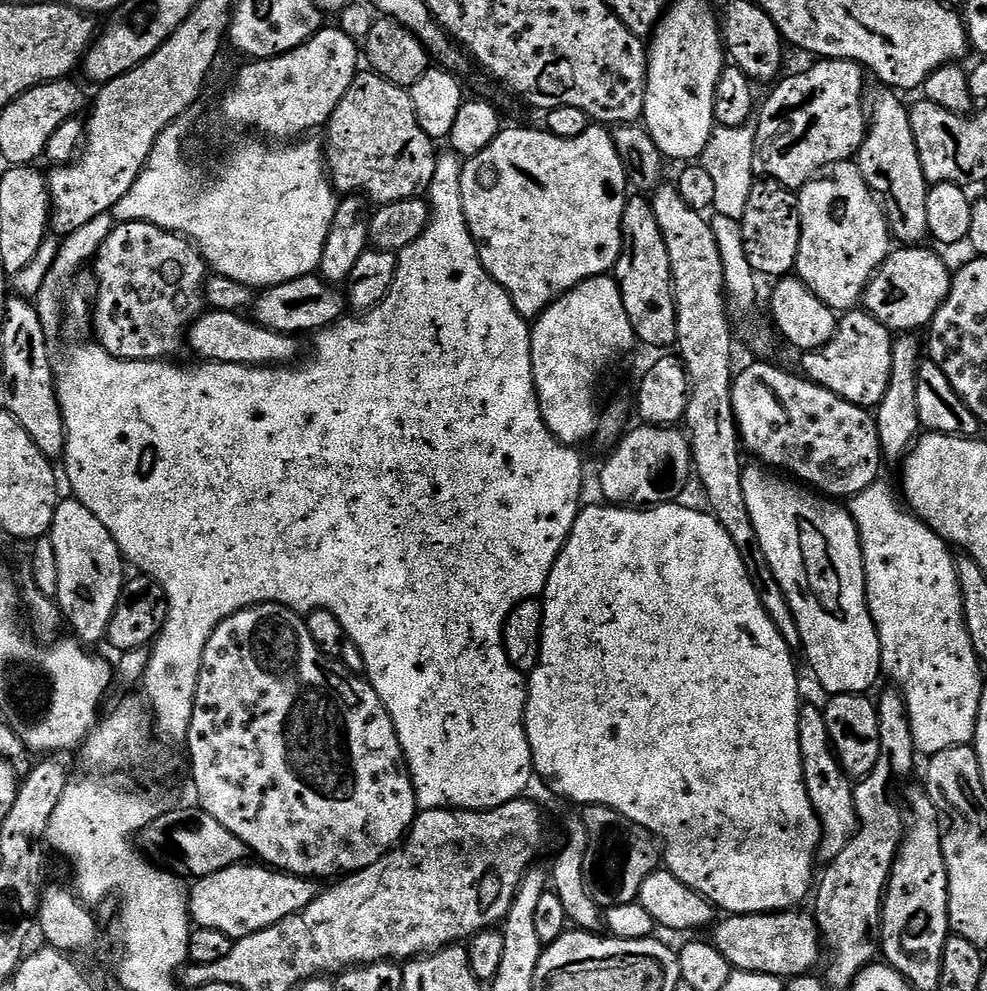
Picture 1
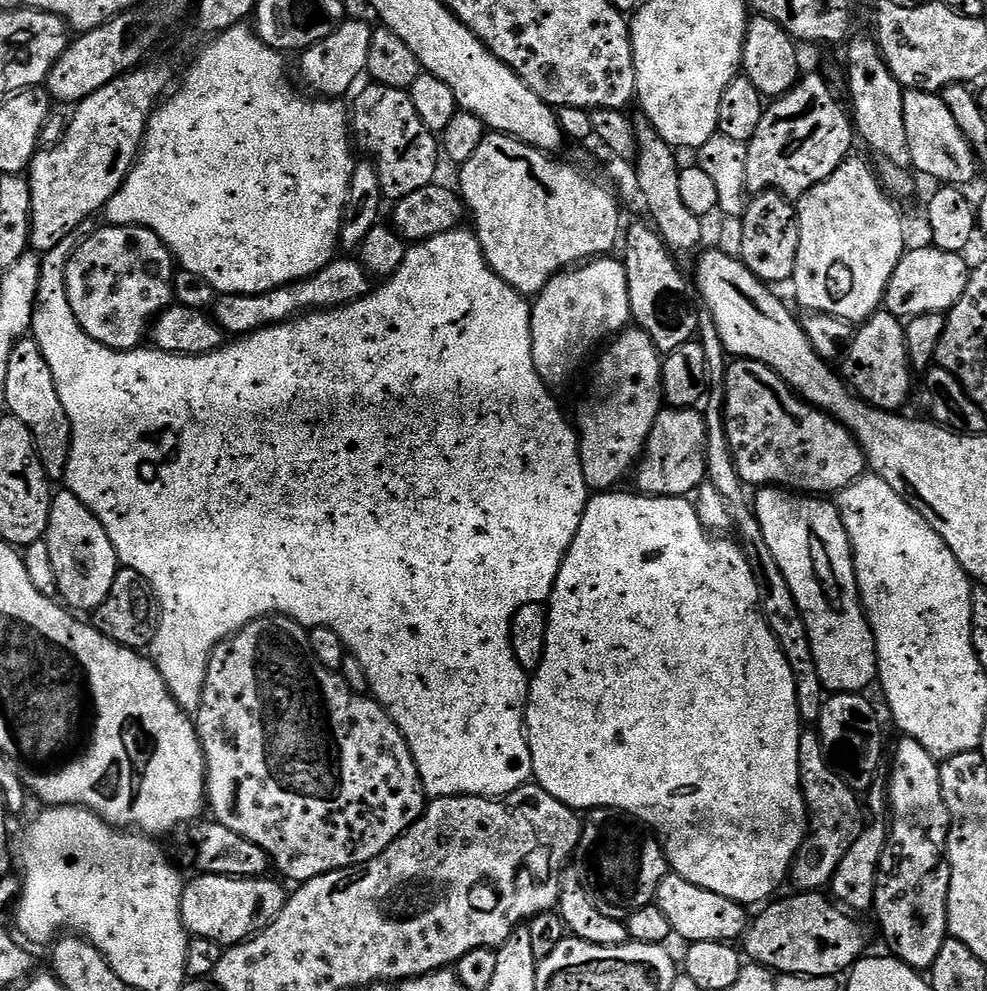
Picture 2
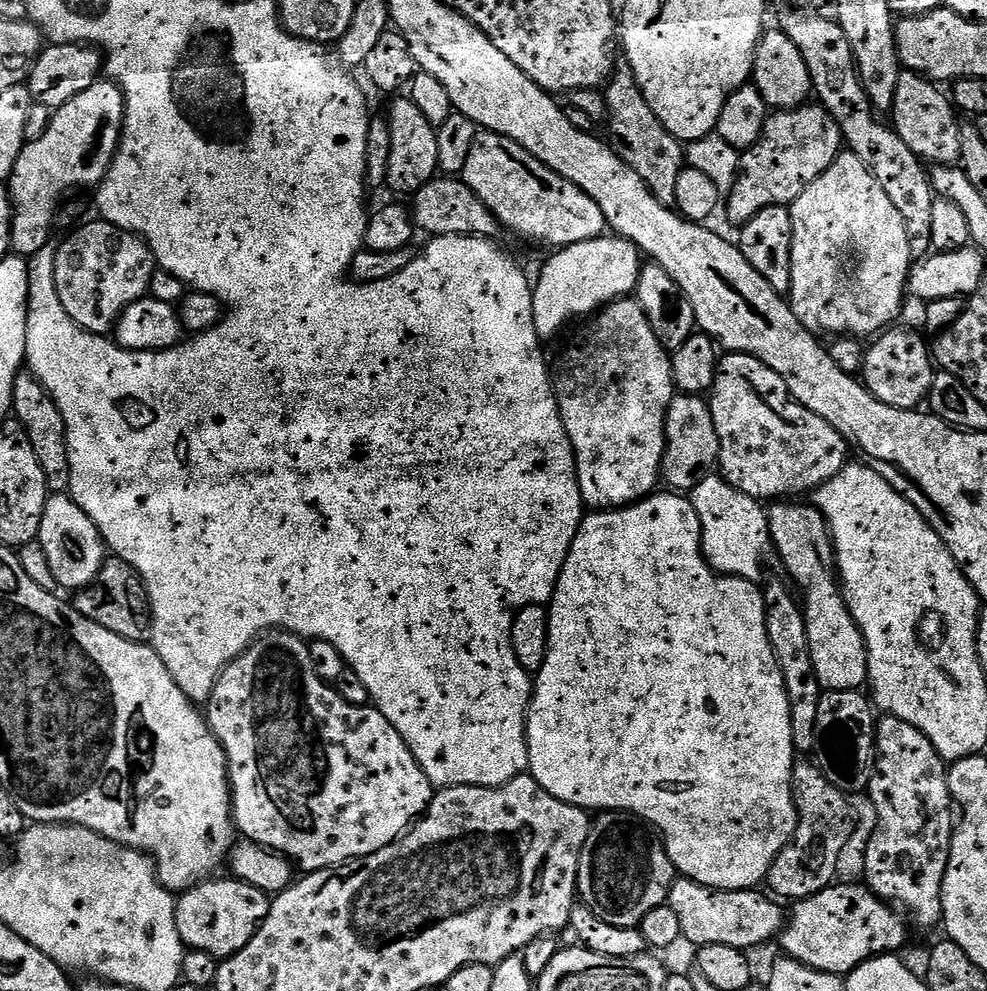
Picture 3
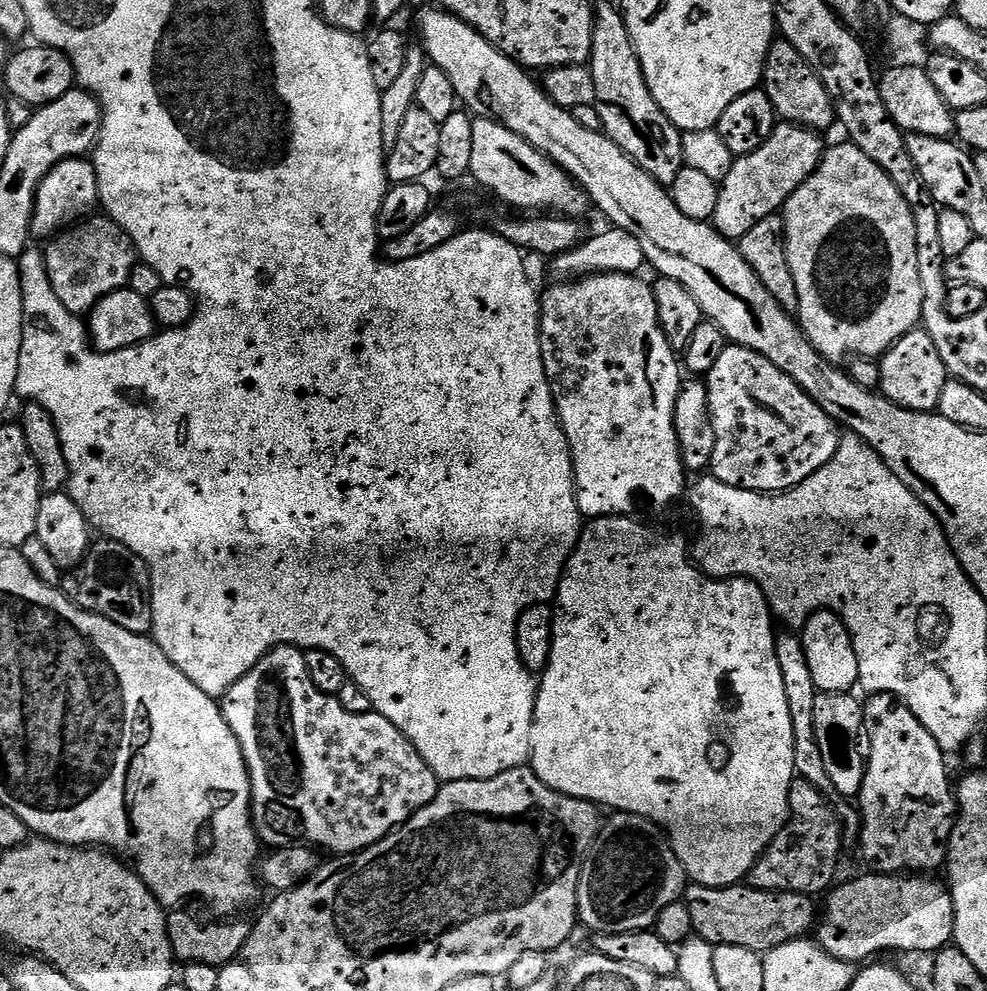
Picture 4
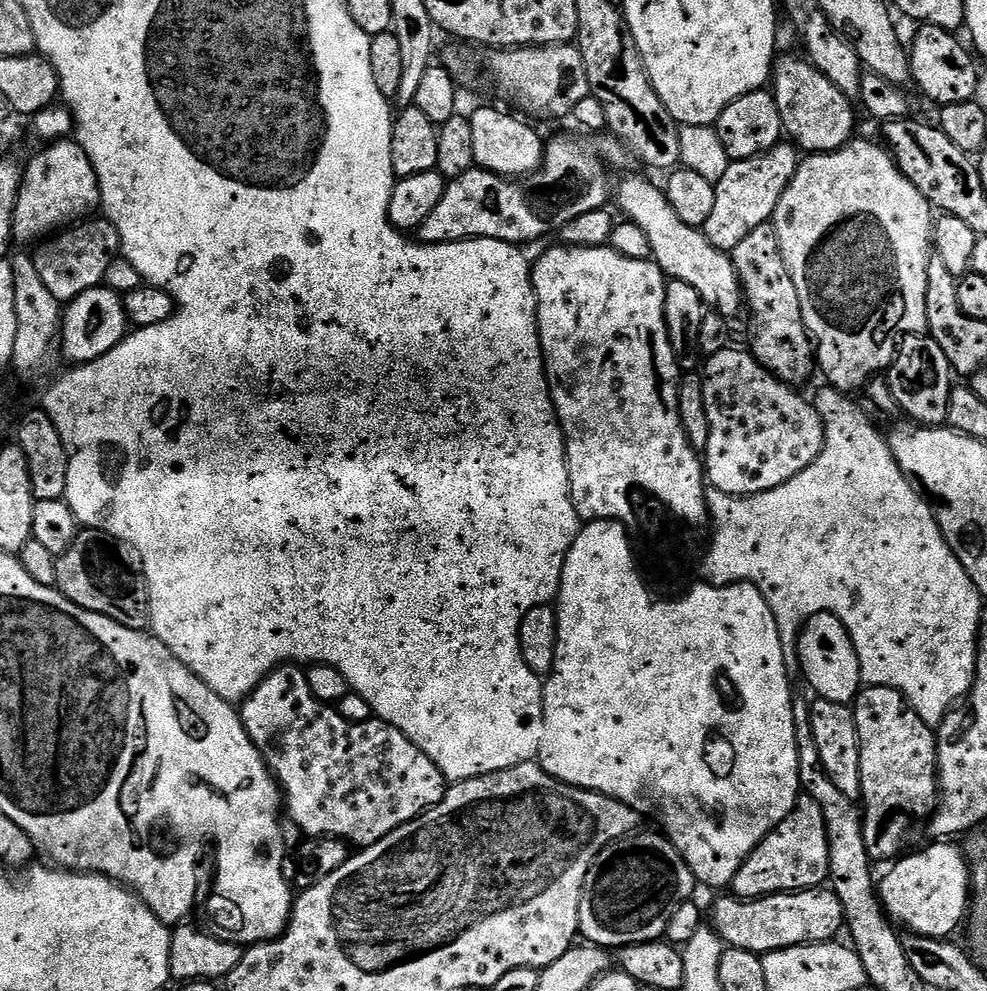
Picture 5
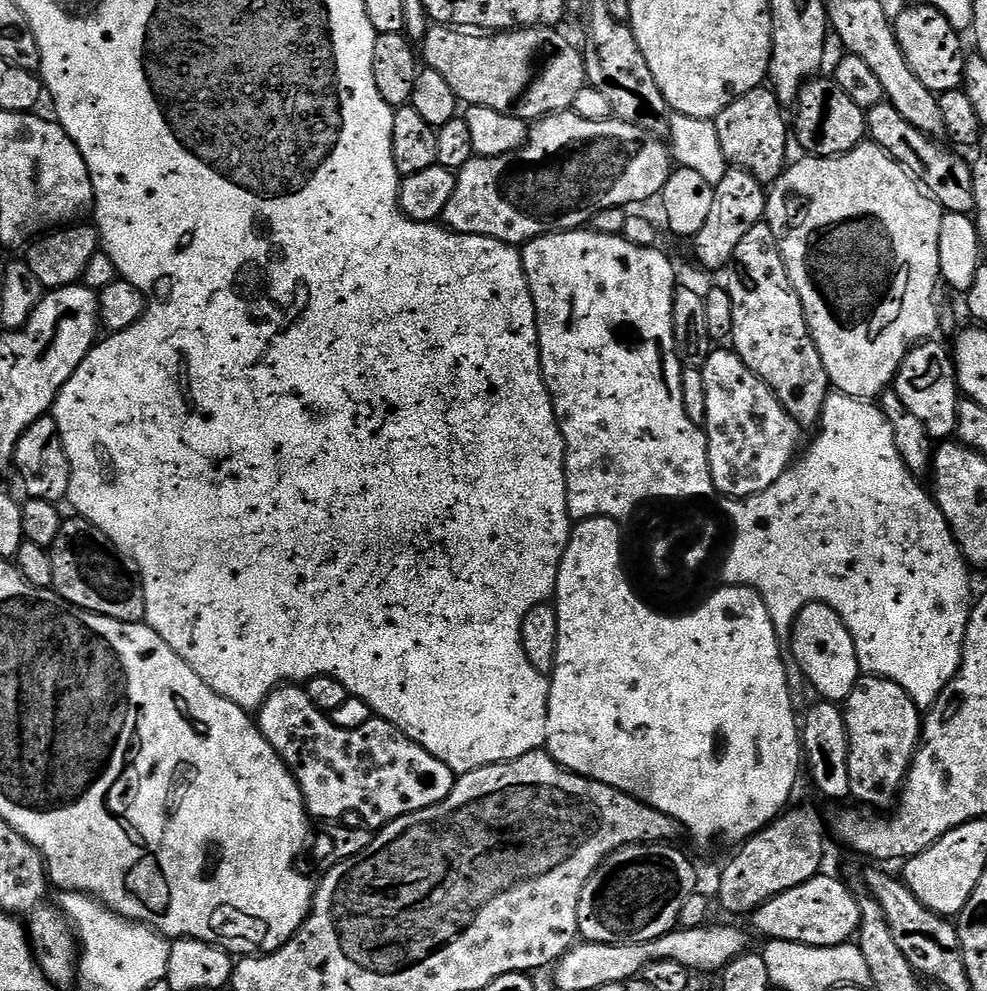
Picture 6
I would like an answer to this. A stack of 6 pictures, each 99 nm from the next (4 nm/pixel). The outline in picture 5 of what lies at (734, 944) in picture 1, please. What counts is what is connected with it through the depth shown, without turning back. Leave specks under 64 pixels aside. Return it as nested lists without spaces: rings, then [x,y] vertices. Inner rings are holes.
[[[932,842],[921,852],[909,851],[889,867],[893,868],[884,877],[879,877],[880,903],[897,925],[908,927],[909,933],[943,940],[951,937],[951,932],[963,922],[968,912],[970,861],[965,849],[956,844],[959,843]]]

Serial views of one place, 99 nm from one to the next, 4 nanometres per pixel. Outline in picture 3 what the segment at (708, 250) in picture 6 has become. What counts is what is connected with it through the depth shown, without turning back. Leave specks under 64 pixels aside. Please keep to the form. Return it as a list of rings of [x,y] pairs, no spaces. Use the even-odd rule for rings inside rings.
[[[809,102],[800,108],[773,111],[760,141],[740,157],[740,173],[726,196],[729,222],[743,226],[758,214],[758,210],[766,210],[766,206],[792,205],[798,194],[822,175],[841,151],[840,128],[819,103]]]

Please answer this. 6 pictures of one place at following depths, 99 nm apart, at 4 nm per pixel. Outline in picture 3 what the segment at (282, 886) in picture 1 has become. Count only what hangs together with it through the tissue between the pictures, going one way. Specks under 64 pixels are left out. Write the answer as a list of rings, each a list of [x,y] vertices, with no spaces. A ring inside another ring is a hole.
[[[209,878],[193,888],[185,888],[176,902],[176,929],[185,949],[206,950],[217,958],[238,954],[259,930],[260,923],[270,914],[272,900],[269,893],[256,889],[237,878],[216,880]]]

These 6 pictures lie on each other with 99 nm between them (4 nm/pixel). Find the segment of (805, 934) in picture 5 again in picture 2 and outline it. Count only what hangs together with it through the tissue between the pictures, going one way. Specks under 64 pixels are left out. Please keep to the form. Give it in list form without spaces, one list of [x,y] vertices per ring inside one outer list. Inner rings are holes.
[[[675,874],[662,878],[654,902],[662,914],[666,914],[673,933],[677,937],[681,936],[684,942],[736,942],[747,932],[750,923],[749,909],[745,905],[722,898],[722,894],[714,894],[702,886],[694,886],[694,882],[686,882],[686,878]]]

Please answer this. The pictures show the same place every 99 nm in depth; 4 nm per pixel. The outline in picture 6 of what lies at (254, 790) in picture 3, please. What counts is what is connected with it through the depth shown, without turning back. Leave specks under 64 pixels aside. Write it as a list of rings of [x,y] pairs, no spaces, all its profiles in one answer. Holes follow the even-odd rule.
[[[300,686],[274,689],[258,709],[258,723],[266,742],[274,746],[276,753],[284,760],[284,765],[292,771],[292,777],[304,795],[309,817],[315,819],[317,816],[320,820],[340,822],[347,812],[353,812],[365,820],[361,821],[369,829],[379,830],[406,814],[414,814],[442,802],[458,779],[457,773],[452,772],[446,762],[438,762],[434,754],[422,750],[418,742],[414,742],[401,728],[395,728],[390,722],[373,718],[358,730],[342,730],[334,726],[331,715],[318,710]]]

